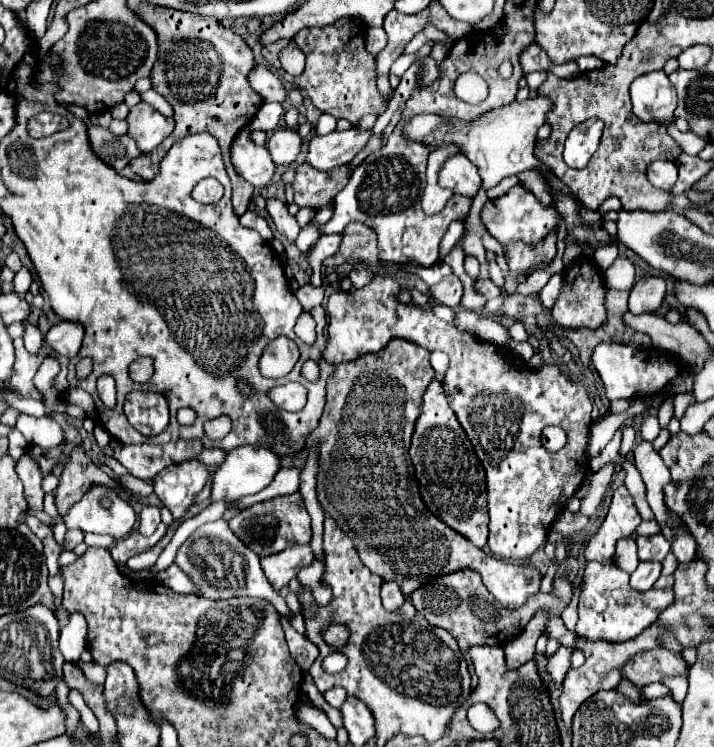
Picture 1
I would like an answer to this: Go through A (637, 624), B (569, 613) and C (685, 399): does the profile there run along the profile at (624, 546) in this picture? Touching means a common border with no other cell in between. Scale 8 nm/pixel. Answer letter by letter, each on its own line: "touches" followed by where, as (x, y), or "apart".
A: touches (621, 569)
B: apart
C: apart

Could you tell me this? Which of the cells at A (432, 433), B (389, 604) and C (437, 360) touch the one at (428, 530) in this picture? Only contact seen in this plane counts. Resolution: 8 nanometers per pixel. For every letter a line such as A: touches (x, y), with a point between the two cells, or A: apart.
A: touches (418, 480)
B: touches (398, 585)
C: touches (432, 366)

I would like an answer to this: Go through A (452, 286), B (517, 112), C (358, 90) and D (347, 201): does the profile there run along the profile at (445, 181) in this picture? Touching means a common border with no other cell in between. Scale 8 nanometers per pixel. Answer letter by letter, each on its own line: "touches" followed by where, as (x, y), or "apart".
A: apart
B: touches (475, 168)
C: apart
D: touches (463, 197)

